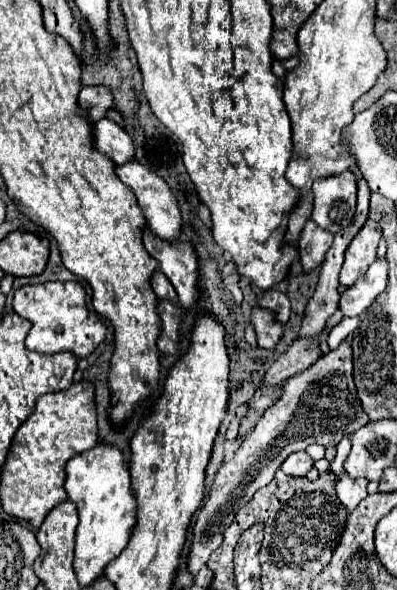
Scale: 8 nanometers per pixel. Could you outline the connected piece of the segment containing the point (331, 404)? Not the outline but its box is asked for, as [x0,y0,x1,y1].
[188,342,370,574]

